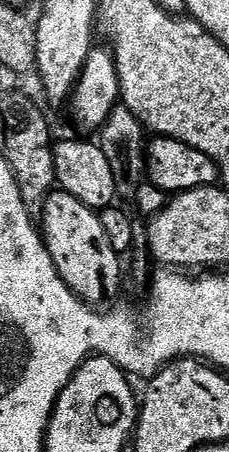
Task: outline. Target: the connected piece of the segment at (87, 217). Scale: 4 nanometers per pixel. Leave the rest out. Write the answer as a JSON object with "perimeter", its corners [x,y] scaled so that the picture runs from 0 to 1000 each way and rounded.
{"perimeter":[[[240,420],[183,449],[175,511],[262,615],[380,673],[445,677],[528,642],[541,584],[515,577],[524,562],[472,535],[445,480],[415,462],[367,456],[314,429]]]}

